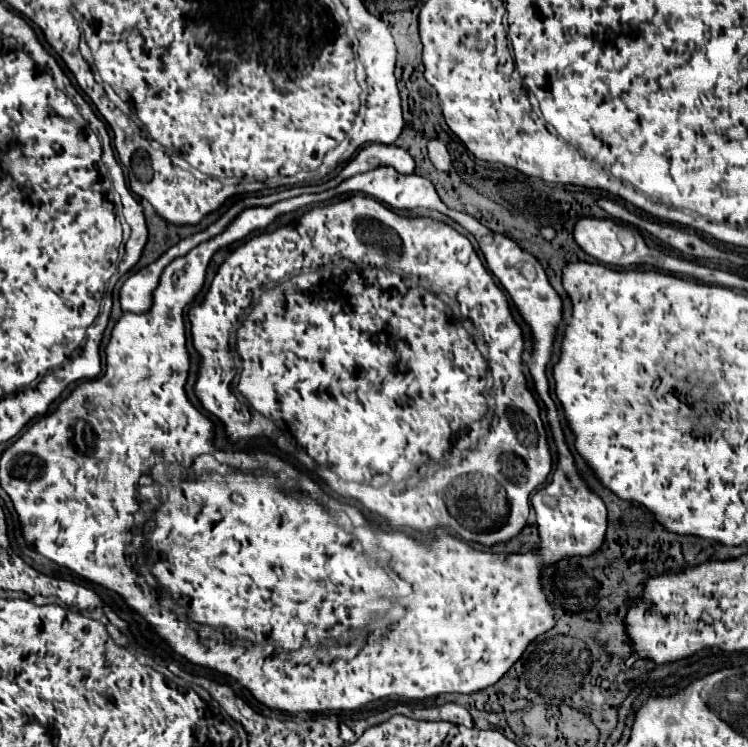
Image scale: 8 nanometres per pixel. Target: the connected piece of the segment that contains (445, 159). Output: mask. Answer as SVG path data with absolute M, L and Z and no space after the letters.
M428 139L428 157L438 171L450 169L450 155L446 145L440 139Z

